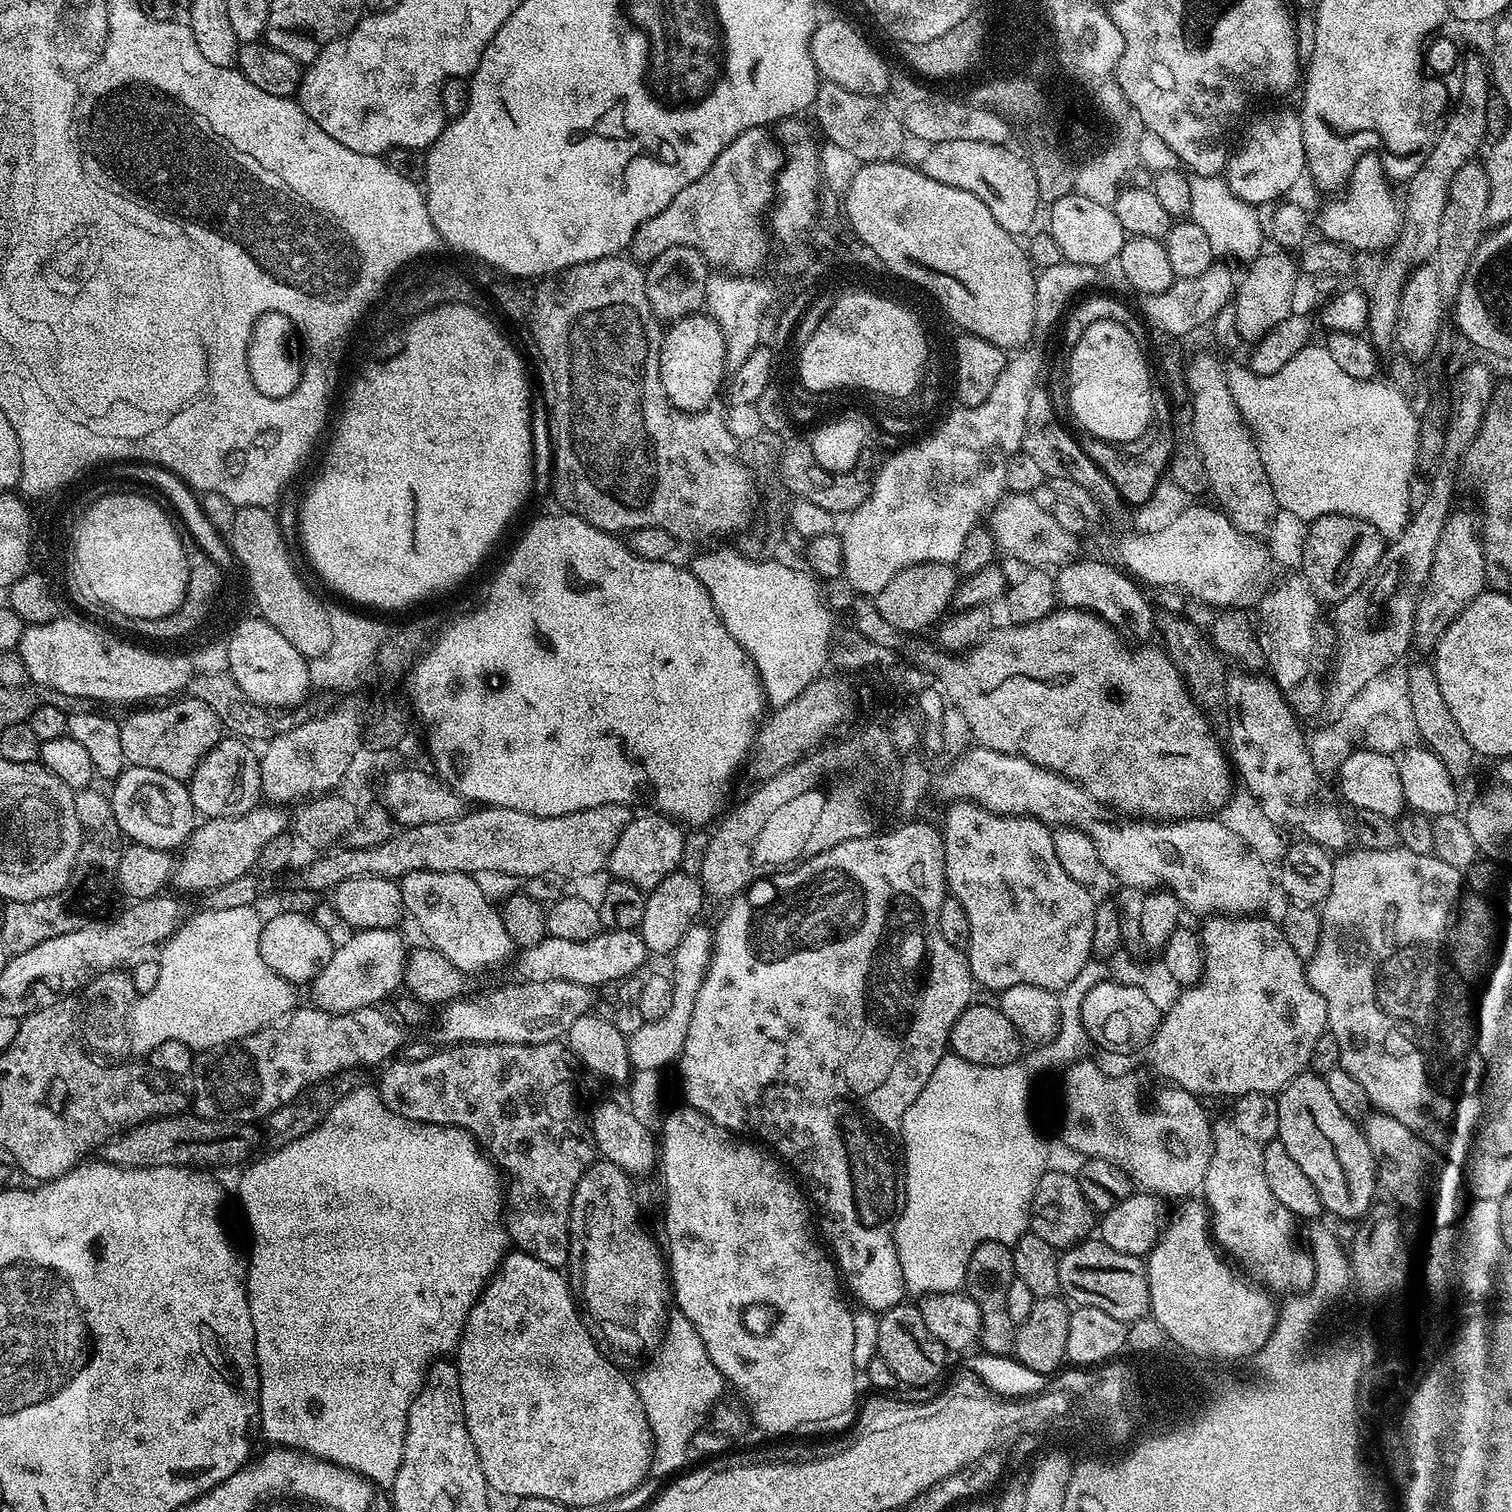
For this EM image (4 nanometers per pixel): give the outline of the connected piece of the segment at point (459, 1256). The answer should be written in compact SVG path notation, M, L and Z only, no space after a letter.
M353 1087L351 1092L338 1102L338 1106L330 1112L310 1134L288 1143L286 1147L275 1149L270 1154L252 1166L247 1165L240 1176L240 1204L244 1207L244 1216L248 1219L248 1228L252 1231L252 1253L247 1253L248 1265L248 1309L250 1318L254 1322L254 1342L256 1343L256 1365L260 1371L260 1415L258 1417L259 1431L264 1431L264 1436L272 1446L282 1448L294 1448L297 1452L307 1452L309 1456L317 1456L320 1460L329 1460L331 1464L337 1464L340 1468L349 1468L366 1480L372 1481L377 1486L391 1485L392 1479L398 1474L398 1466L402 1462L402 1450L406 1438L406 1422L408 1411L414 1402L414 1398L424 1385L424 1377L437 1358L444 1358L447 1354L455 1353L460 1336L464 1332L464 1323L468 1317L468 1311L476 1305L476 1300L483 1292L485 1284L496 1275L500 1261L504 1259L510 1248L508 1229L502 1223L502 1176L495 1163L482 1151L479 1144L472 1139L471 1133L462 1128L446 1127L443 1124L420 1123L417 1120L406 1119L396 1115L385 1106L379 1093L372 1087Z

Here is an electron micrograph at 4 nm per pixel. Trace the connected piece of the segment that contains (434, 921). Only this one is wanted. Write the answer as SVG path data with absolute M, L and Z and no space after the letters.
M408 870L399 881L405 911L414 918L425 940L460 972L482 972L515 953L499 911L488 902L479 884L465 872Z

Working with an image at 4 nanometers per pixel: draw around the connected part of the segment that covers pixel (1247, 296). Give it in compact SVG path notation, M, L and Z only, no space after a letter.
M1280 250L1275 253L1273 260L1257 258L1247 265L1248 273L1239 281L1235 289L1234 315L1236 318L1236 330L1239 339L1247 342L1261 340L1267 332L1278 322L1285 320L1287 316L1293 315L1292 295L1296 292L1296 276L1298 277L1298 264L1292 260L1287 251Z

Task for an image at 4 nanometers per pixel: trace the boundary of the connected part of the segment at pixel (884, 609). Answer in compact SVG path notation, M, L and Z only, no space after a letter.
M928 560L925 564L910 566L891 578L886 588L874 596L878 614L882 614L882 618L901 634L920 632L932 623L935 625L949 611L958 585L956 576L958 577L957 569L951 564Z

